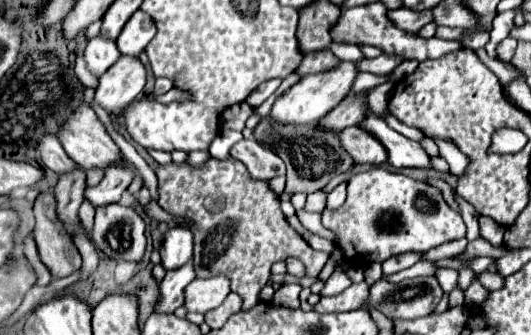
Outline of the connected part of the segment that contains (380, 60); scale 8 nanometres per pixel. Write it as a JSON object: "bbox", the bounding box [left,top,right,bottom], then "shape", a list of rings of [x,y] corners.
{"bbox":[356,53,404,75],"shape":[[[382,53],[376,59],[362,59],[356,65],[360,71],[368,71],[374,75],[386,75],[386,73],[392,73],[402,61],[404,61],[404,57],[388,57],[386,53]]]}

